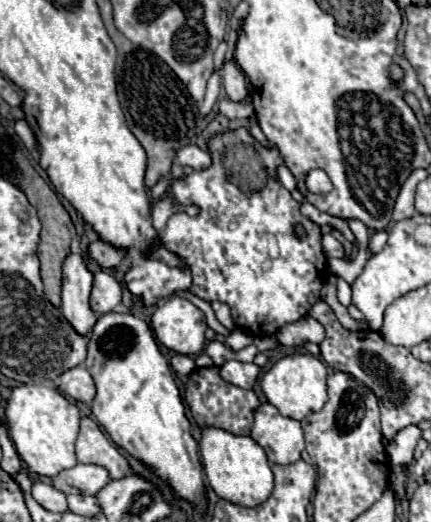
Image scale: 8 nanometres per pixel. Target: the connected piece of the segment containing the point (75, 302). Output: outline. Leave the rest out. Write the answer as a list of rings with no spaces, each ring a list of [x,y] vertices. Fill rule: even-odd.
[[[69,254],[63,264],[63,304],[61,312],[67,322],[77,330],[77,334],[87,336],[97,322],[91,306],[89,292],[93,284],[93,274],[85,266],[81,254]]]

